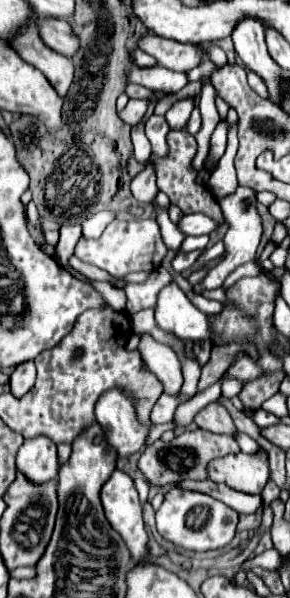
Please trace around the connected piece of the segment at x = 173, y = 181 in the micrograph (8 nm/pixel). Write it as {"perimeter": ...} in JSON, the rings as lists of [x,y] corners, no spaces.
{"perimeter":[[[168,132],[166,136],[168,140],[168,154],[166,156],[158,156],[158,154],[150,154],[148,162],[154,166],[154,172],[158,176],[158,188],[170,198],[170,202],[174,206],[178,206],[184,214],[194,214],[194,212],[202,212],[212,216],[214,220],[222,222],[222,210],[216,202],[216,198],[210,194],[210,190],[204,184],[196,184],[198,178],[198,170],[192,168],[192,160],[196,156],[196,140],[194,136],[186,134],[186,132]]]}

